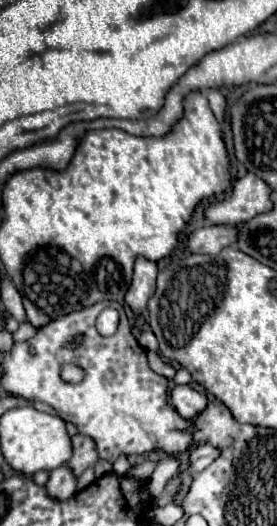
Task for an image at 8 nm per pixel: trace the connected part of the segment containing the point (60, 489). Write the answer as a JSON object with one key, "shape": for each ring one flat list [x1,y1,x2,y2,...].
{"shape":[[66,465,58,467,56,471,50,473,46,491,48,491,48,497,52,497,56,501,66,501,76,493,76,477,70,473,70,469]]}

